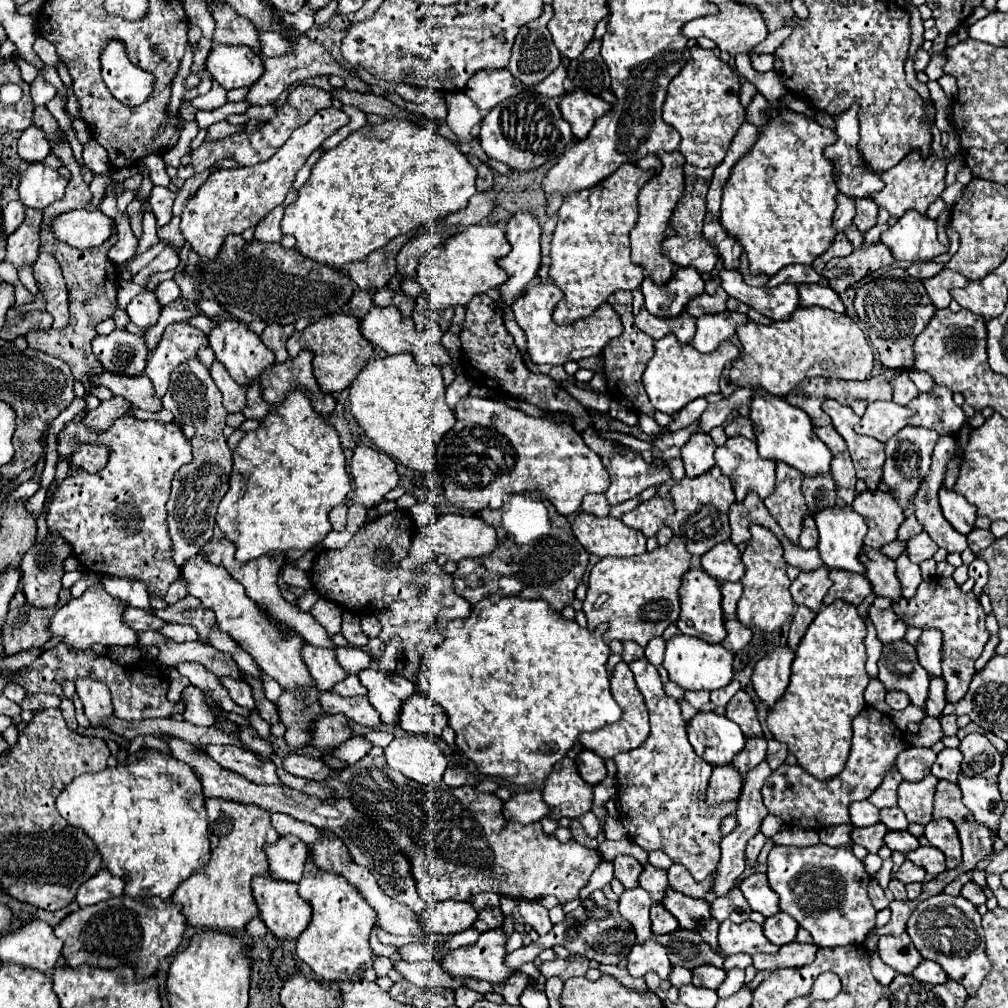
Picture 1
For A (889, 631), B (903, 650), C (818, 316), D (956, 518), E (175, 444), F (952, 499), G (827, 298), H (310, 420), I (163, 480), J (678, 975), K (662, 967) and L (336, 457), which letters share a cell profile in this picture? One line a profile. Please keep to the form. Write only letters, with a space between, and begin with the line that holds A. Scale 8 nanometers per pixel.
A
B
C
D F
E I
G
H L
J
K

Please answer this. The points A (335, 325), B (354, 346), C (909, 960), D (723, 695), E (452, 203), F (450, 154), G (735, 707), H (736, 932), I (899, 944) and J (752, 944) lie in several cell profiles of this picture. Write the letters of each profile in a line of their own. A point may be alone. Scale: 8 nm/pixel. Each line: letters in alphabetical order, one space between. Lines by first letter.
A B
C I
D
E F
G
H J

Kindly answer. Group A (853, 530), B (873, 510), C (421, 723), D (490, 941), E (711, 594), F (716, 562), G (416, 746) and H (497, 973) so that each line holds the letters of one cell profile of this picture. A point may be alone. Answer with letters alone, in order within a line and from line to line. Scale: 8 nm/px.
A
B
C
D H
E
F
G

